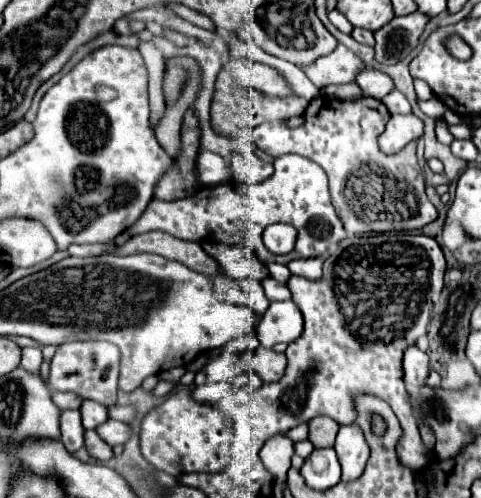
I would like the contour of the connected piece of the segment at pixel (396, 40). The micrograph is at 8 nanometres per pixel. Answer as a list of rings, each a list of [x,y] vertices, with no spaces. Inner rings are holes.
[[[412,12],[406,16],[394,16],[388,26],[374,32],[376,38],[376,60],[384,64],[396,64],[408,56],[416,44],[426,24],[430,22],[428,14]]]

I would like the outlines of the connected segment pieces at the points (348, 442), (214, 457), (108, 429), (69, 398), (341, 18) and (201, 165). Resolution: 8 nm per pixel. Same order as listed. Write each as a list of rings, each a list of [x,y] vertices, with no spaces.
[[[358,424],[342,426],[336,436],[334,448],[336,448],[338,460],[342,464],[342,480],[344,482],[356,480],[364,472],[366,460],[370,456],[370,448],[368,448],[368,442],[366,442],[360,426]]]
[[[180,390],[166,402],[150,410],[140,426],[142,456],[166,474],[178,476],[184,472],[222,472],[230,464],[230,446],[234,442],[232,420],[216,406],[192,400],[192,390]]]
[[[108,420],[104,422],[100,428],[98,428],[100,436],[110,444],[110,446],[116,446],[116,444],[126,444],[132,436],[132,430],[126,422],[120,422],[120,420]]]
[[[54,392],[54,400],[56,400],[56,406],[62,410],[80,408],[80,404],[84,402],[84,398],[74,394],[74,392]]]
[[[332,10],[332,12],[328,14],[328,18],[330,18],[330,22],[332,22],[340,32],[344,32],[344,34],[350,34],[350,32],[352,32],[352,24],[346,20],[346,16],[344,16],[342,12]]]
[[[200,150],[198,162],[196,162],[196,174],[202,184],[220,184],[220,182],[232,180],[228,160],[208,150]]]

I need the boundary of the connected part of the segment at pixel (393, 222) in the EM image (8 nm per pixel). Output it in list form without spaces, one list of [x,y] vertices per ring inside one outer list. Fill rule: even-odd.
[[[320,96],[310,102],[304,118],[306,118],[306,122],[298,128],[288,128],[284,120],[260,124],[258,128],[254,128],[254,134],[252,134],[254,142],[258,148],[272,154],[274,158],[282,156],[282,154],[300,154],[300,156],[316,162],[318,166],[322,166],[330,180],[332,204],[334,204],[336,214],[340,216],[348,234],[362,236],[368,232],[420,230],[438,218],[434,204],[426,196],[422,168],[416,158],[418,142],[412,140],[410,144],[406,144],[406,148],[402,148],[396,154],[384,154],[378,146],[378,136],[384,132],[386,122],[390,118],[390,112],[386,110],[386,106],[380,100],[358,98],[356,102],[340,102],[340,100],[332,100],[328,96]]]

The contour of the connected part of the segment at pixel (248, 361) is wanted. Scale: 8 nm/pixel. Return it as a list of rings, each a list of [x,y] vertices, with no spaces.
[[[262,346],[256,348],[252,354],[244,354],[240,358],[242,372],[254,370],[254,372],[258,372],[258,376],[264,382],[278,382],[284,376],[286,364],[288,364],[286,354],[278,354],[274,350],[262,348]]]

